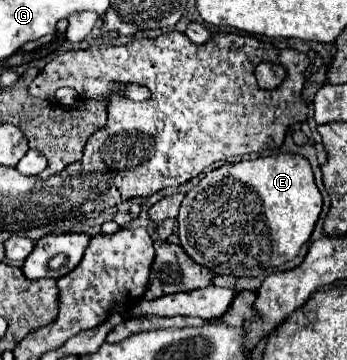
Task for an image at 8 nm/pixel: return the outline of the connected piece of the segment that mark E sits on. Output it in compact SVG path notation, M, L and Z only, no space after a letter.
M292 153L256 157L212 169L186 193L178 215L178 237L184 251L216 275L256 277L296 257L300 247L310 239L320 211L322 195L314 183L308 159Z

